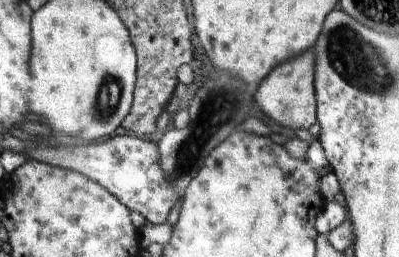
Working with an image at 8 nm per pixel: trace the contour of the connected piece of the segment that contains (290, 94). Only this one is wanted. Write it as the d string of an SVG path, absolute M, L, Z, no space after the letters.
M313 48L303 51L303 55L297 55L281 65L277 65L265 79L258 85L257 105L261 111L278 125L298 129L309 129L317 121L317 103L315 95L315 51Z

